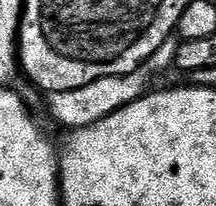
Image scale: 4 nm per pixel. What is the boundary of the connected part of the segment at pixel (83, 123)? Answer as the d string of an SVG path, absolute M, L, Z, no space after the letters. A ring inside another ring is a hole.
M173 38L163 42L163 46L152 58L139 65L136 70L126 76L104 76L79 90L52 93L48 100L54 118L61 124L69 124L70 129L86 128L88 124L99 122L103 118L107 118L107 114L135 102L140 96L145 95L147 89L152 85L149 83L152 82L153 76L159 75L164 68L172 69L174 67L173 59L177 53L177 45L178 41Z

